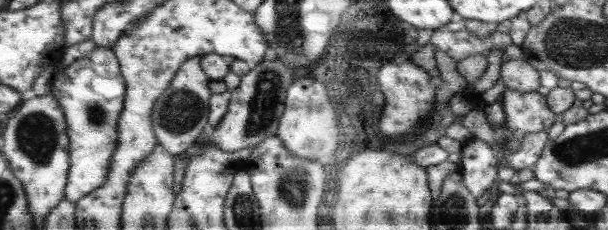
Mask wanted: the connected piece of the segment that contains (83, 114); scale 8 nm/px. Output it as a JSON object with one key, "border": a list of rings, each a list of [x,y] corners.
{"border":[[[96,46],[88,55],[73,61],[68,67],[63,67],[62,71],[56,73],[51,88],[51,94],[63,106],[69,137],[70,167],[67,175],[68,183],[65,187],[65,198],[76,203],[98,189],[108,178],[112,154],[119,146],[118,123],[120,113],[122,113],[122,97],[126,93],[124,79],[122,79],[121,71],[118,69],[118,61],[116,61],[114,53],[110,51],[110,47]]]}

